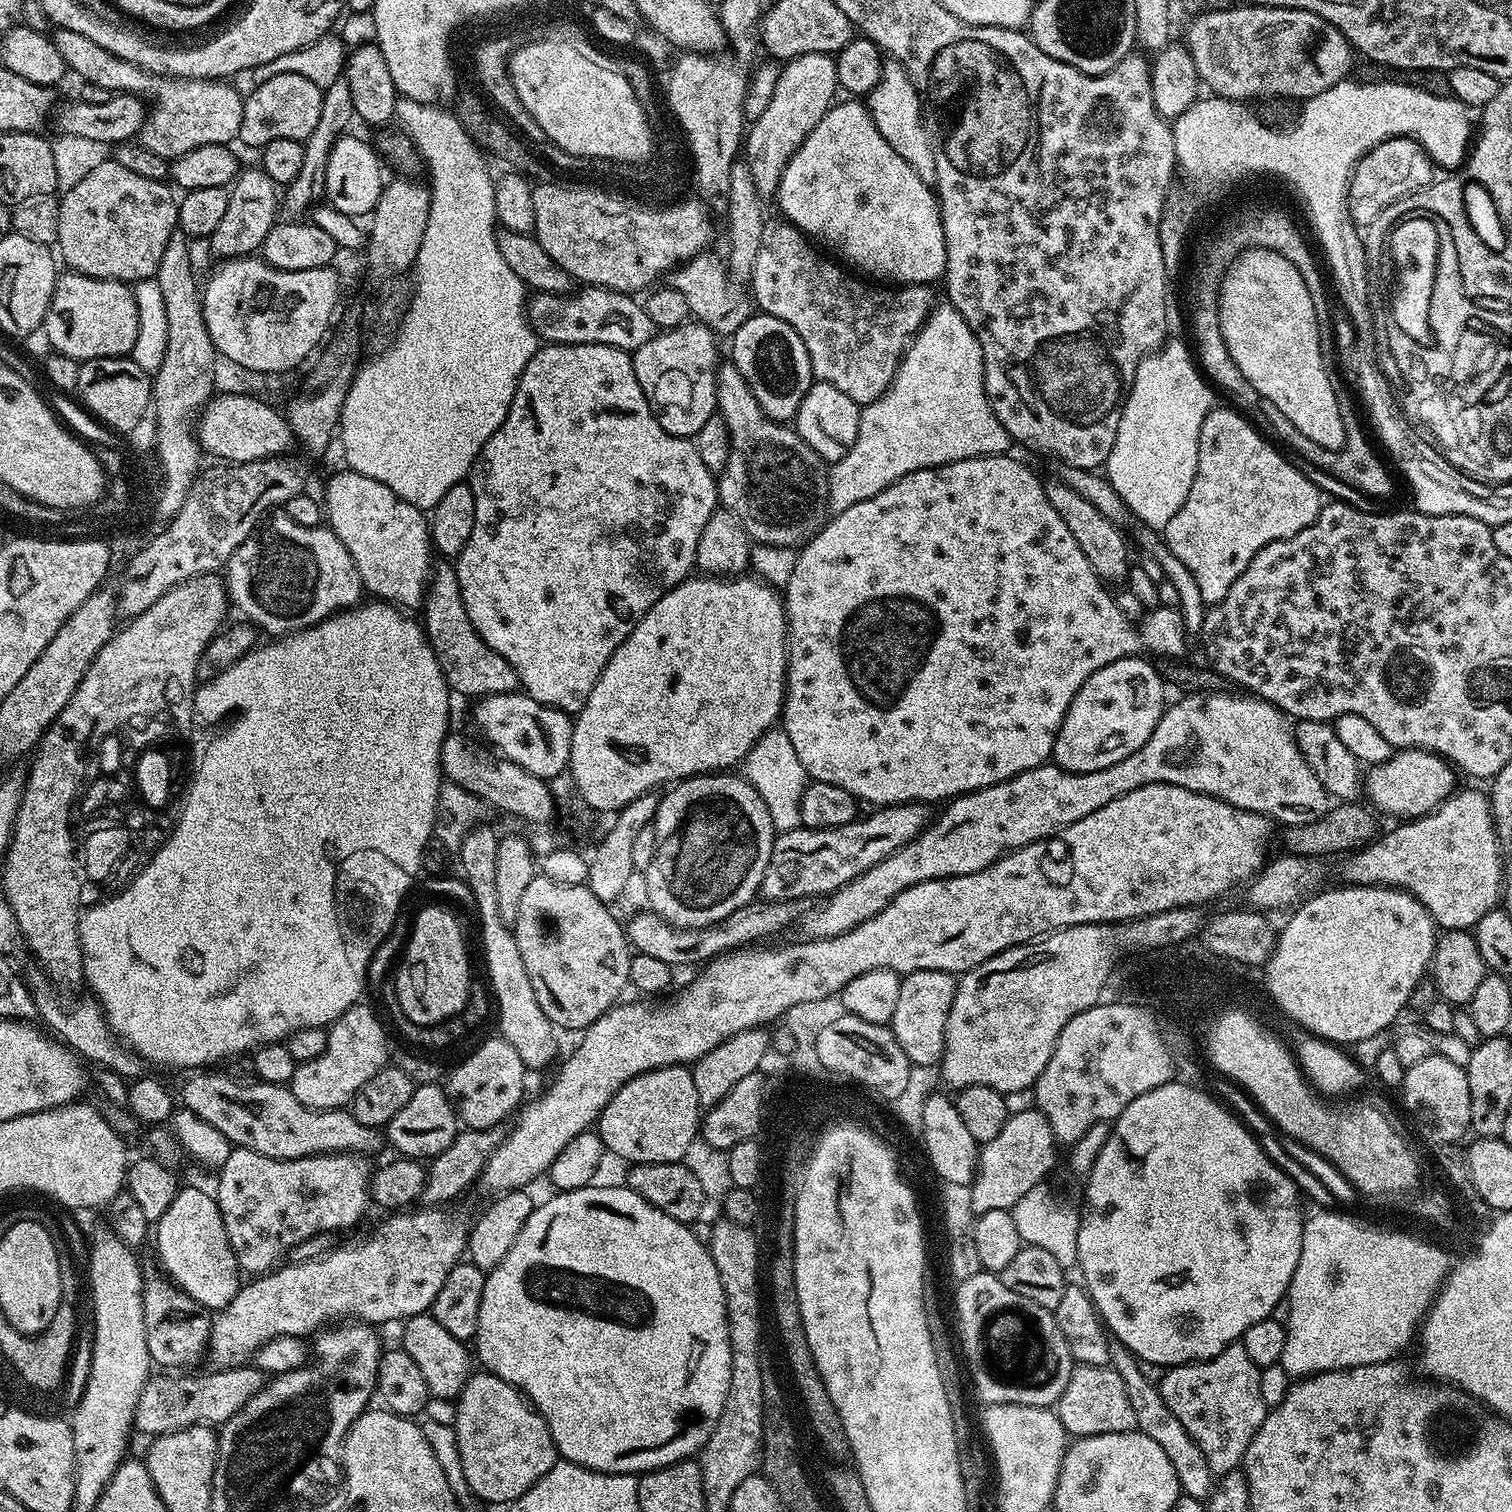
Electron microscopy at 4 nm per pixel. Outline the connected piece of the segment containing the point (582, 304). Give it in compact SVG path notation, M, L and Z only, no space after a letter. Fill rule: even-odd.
M591 286L579 290L581 292L577 296L537 292L527 301L528 321L541 341L550 344L605 344L623 348L631 354L656 335L656 324L635 295Z

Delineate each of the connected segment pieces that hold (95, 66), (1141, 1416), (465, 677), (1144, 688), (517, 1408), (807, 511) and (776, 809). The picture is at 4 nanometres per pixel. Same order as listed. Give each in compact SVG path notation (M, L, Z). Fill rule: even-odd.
M56 28L50 38L58 46L58 54L68 63L69 69L77 72L85 84L106 85L117 93L130 92L141 97L157 96L156 105L151 105L145 115L144 125L138 137L138 143L146 150L154 150L163 160L173 161L176 157L198 146L211 144L231 145L240 135L242 126L242 92L228 80L172 80L168 76L155 76L130 62L122 62L102 50L90 38L83 34L74 34L74 30Z
M1110 1339L1110 1358L1110 1367L1120 1375L1126 1386L1126 1398L1130 1398L1130 1410L1134 1410L1138 1431L1146 1434L1146 1438L1158 1442L1158 1447L1166 1453L1166 1458L1170 1458L1170 1466L1174 1466L1174 1474L1178 1474L1181 1493L1201 1502L1207 1501L1212 1493L1214 1473L1210 1470L1202 1450L1198 1450L1198 1442L1194 1442L1194 1438L1186 1434L1186 1426L1182 1426L1182 1422L1178 1422L1178 1418L1170 1414L1170 1406L1166 1406L1159 1387L1153 1381L1152 1384L1148 1381L1141 1361L1118 1339Z
M448 562L435 565L428 581L422 605L422 627L428 637L430 646L438 658L438 666L446 678L449 689L460 696L497 696L503 692L514 692L520 688L520 680L516 671L474 630L474 622L470 622L470 614L466 614L466 602L462 602L462 594L458 586L458 574L455 567Z
M1127 656L1110 666L1102 666L1074 694L1074 702L1066 710L1066 718L1056 735L1051 759L1068 772L1093 772L1114 762L1122 762L1150 738L1154 726L1164 713L1164 684L1153 661Z
M487 1370L473 1371L454 1407L462 1474L466 1474L468 1491L477 1501L507 1506L555 1466L558 1453L546 1422L510 1382Z
M731 362L721 363L716 369L716 407L718 415L726 422L726 430L728 431L728 461L723 472L719 473L718 476L719 503L723 507L730 509L734 514L734 518L738 518L738 522L742 522L749 540L756 544L765 544L766 546L778 546L779 548L790 548L793 550L799 549L807 544L824 527L829 519L830 513L826 507L828 503L829 465L818 454L814 454L814 450L810 450L810 446L806 446L806 442L802 442L802 438L796 432L795 427L779 420L771 420L768 417L766 410L762 410L758 398L754 398L746 378L742 378L742 374L736 369L736 365Z
M782 730L767 732L742 761L743 768L743 779L752 784L754 790L758 790L762 802L766 802L766 810L770 810L773 829L781 833L801 827L800 799L810 783L810 777L802 762L798 762L798 754L794 746L790 746L788 735Z

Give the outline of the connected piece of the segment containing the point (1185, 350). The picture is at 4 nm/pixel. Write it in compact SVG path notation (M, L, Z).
M1175 338L1169 339L1156 351L1145 356L1138 366L1132 390L1122 410L1122 418L1118 422L1114 450L1110 450L1106 465L1106 479L1112 483L1129 513L1133 517L1137 516L1143 527L1157 530L1164 529L1170 518L1182 510L1182 502L1186 502L1186 494L1190 494L1190 486L1194 486L1202 422L1214 407L1213 385L1202 375L1194 359L1193 349L1185 344Z

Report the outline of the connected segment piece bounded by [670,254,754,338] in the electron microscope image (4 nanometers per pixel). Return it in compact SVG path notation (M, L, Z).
M698 255L680 265L671 273L670 284L686 297L688 311L699 323L706 325L717 337L730 338L738 330L738 326L742 326L742 322L753 316L754 304L747 295L744 297L736 293L739 291L728 279L725 261L721 257L719 260L716 256L708 255Z

